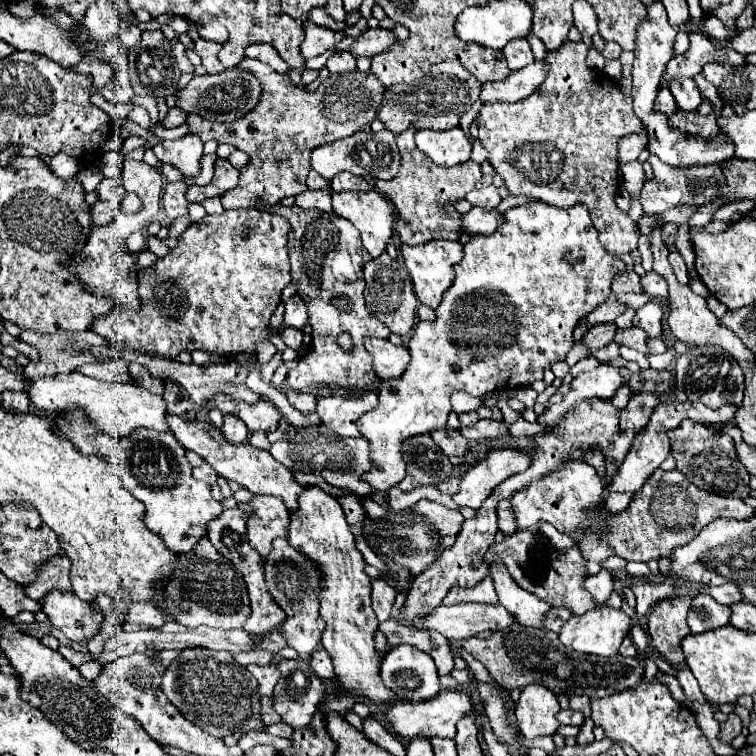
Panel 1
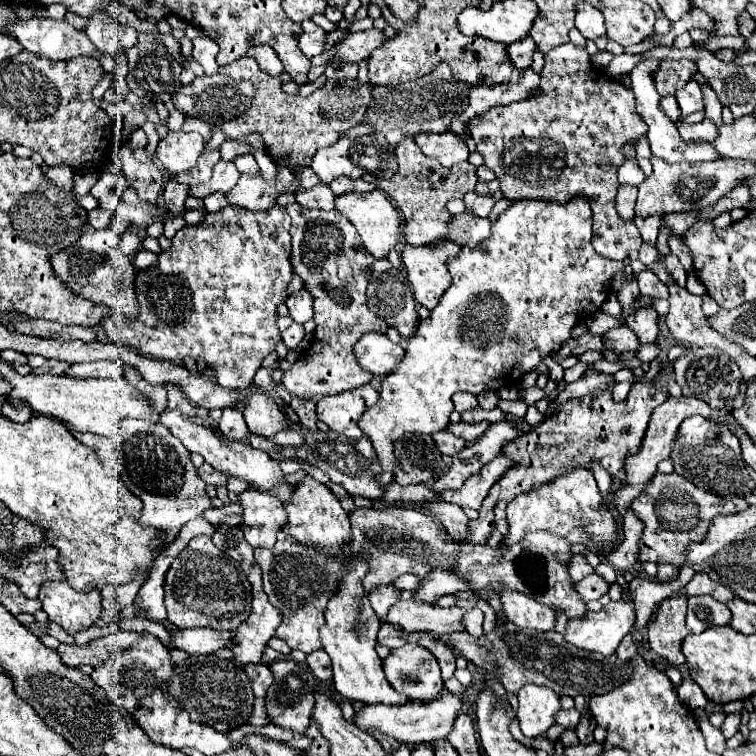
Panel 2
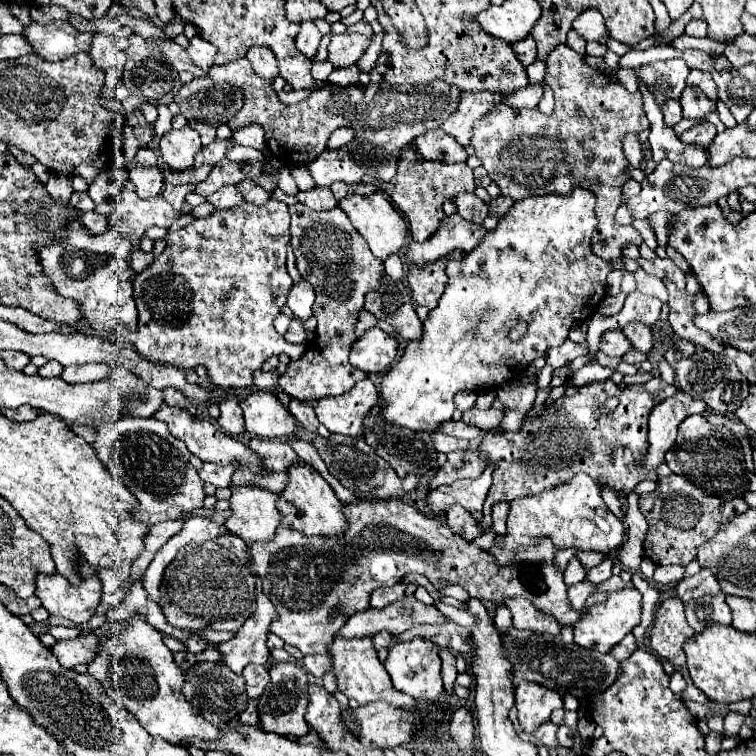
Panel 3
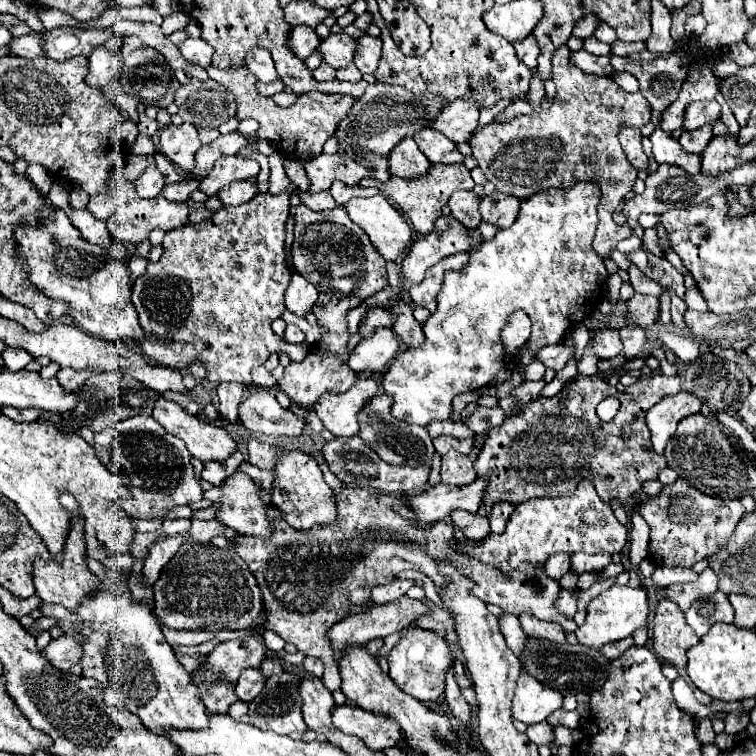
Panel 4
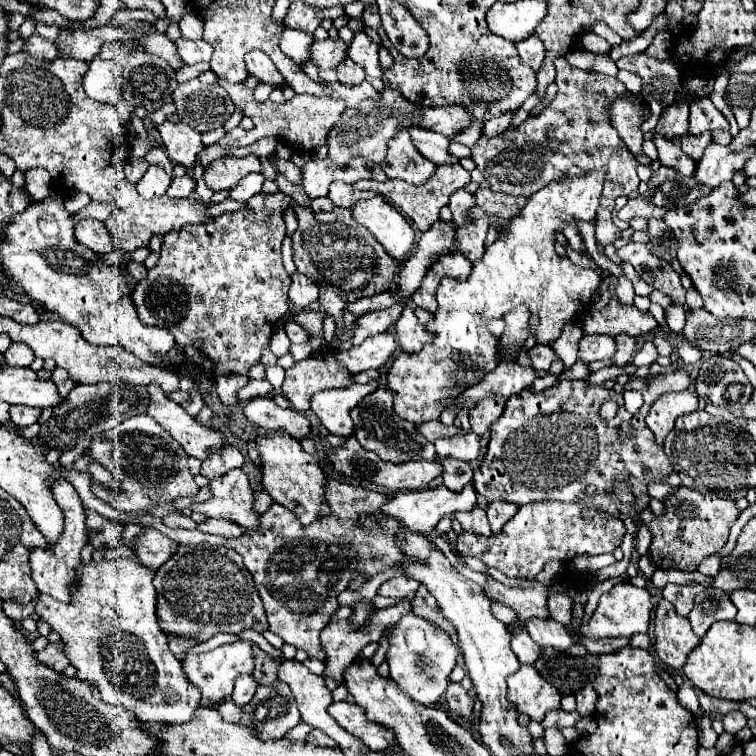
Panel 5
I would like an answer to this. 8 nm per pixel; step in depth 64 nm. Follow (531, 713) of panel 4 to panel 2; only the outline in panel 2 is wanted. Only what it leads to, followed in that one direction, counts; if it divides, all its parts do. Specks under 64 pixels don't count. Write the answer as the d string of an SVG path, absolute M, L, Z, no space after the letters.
M524 684L518 692L518 722L528 738L542 736L552 724L554 714L560 710L560 696L550 688L538 684Z

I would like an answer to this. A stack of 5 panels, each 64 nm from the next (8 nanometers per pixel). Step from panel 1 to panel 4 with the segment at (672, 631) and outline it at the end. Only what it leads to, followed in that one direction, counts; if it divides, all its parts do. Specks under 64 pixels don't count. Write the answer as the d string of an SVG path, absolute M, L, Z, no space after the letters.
M660 600L656 614L654 614L654 652L660 660L676 666L686 668L686 652L700 642L696 632L684 620L680 608L670 600Z

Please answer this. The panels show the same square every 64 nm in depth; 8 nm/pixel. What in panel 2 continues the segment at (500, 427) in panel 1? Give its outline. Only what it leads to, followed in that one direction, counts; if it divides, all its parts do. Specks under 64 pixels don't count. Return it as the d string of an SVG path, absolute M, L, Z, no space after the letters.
M456 422L448 426L448 432L464 438L466 442L476 442L488 428L488 422L480 422L480 424L466 424L466 422Z

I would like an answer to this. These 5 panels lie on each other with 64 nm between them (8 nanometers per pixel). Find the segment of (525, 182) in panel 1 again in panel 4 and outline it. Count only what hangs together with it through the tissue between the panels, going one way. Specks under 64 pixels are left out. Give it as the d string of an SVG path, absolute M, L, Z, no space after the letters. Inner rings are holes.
M568 46L558 48L552 58L552 80L558 94L546 112L540 110L528 116L516 116L504 126L488 124L480 128L470 140L472 156L478 160L478 168L498 192L516 196L520 200L554 186L568 188L570 182L598 180L602 195L597 209L598 230L592 246L598 256L608 260L610 250L614 250L620 240L632 236L632 228L616 224L612 214L624 194L628 194L638 180L638 170L628 164L616 134L620 126L632 124L630 120L650 120L650 108L640 92L630 94L612 78L586 74L570 64ZM589 148L597 148L594 151L598 151L592 163Z

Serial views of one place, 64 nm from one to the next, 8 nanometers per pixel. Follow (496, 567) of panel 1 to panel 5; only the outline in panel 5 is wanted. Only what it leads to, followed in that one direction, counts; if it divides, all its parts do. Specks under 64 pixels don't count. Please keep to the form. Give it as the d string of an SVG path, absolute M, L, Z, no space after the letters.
M530 618L526 622L526 632L532 636L532 640L540 646L552 646L552 648L568 648L574 644L570 632L564 628L564 624L556 620L536 620Z

